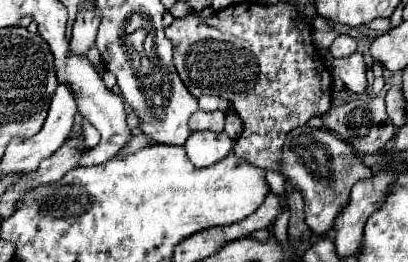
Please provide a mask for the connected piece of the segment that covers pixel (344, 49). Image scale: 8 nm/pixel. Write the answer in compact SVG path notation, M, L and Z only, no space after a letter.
M339 35L329 49L331 49L333 57L347 57L357 51L357 39L353 39L349 35Z

